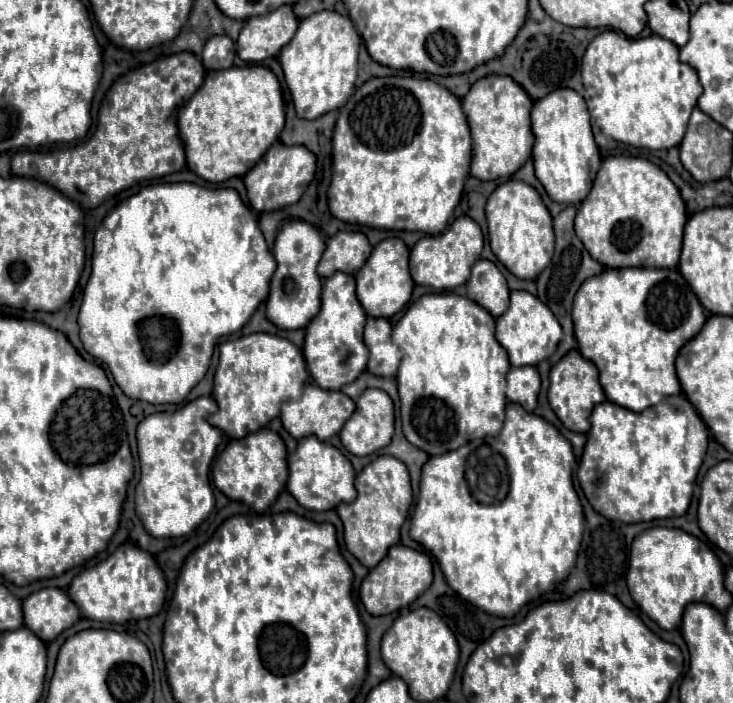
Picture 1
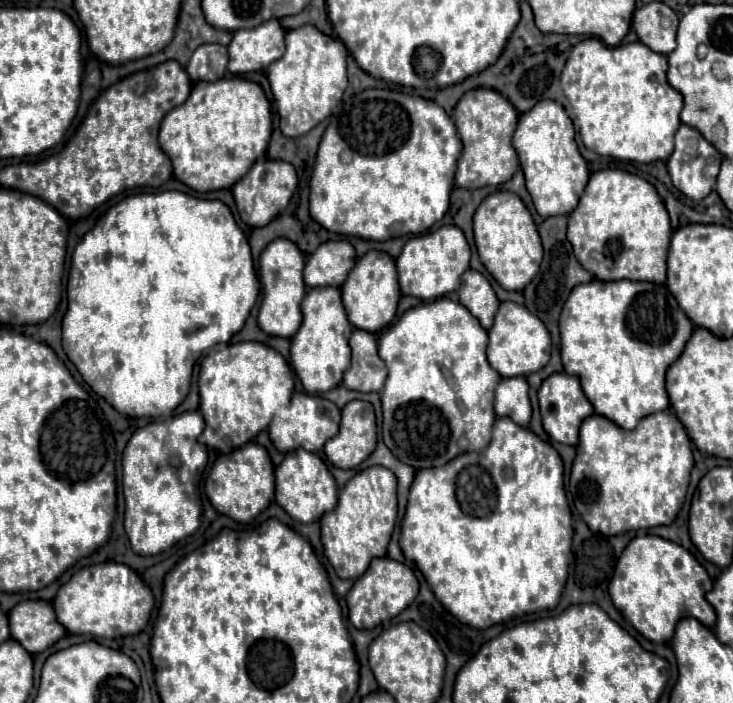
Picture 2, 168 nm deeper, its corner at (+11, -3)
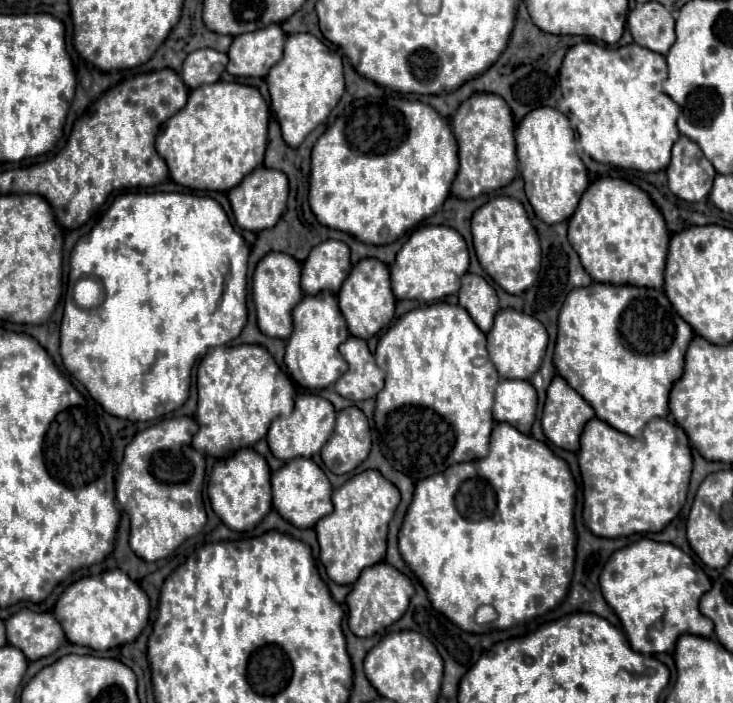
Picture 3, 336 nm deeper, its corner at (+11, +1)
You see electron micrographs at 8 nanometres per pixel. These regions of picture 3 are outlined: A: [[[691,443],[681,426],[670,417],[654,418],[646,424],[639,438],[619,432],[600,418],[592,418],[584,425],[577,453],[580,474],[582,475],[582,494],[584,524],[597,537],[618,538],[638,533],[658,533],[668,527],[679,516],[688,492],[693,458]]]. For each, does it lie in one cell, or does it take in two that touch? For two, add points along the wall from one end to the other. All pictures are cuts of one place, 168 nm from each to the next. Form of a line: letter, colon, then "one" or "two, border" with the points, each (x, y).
A: one

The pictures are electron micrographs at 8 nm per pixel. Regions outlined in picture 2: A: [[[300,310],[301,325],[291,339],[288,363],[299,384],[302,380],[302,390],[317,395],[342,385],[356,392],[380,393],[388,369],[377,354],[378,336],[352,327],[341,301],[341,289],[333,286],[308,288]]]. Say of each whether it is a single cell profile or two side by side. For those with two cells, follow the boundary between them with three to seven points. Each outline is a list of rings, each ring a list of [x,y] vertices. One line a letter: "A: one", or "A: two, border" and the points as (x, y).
A: two, border (355, 329), (348, 338), (350, 361), (340, 379), (341, 384)

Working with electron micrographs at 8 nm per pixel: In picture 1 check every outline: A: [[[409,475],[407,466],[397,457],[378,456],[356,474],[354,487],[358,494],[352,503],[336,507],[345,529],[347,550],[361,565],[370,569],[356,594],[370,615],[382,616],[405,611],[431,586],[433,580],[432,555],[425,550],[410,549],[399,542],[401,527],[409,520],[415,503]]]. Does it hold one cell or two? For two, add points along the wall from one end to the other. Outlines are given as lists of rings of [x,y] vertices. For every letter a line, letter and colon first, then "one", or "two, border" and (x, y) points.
A: two, border (400, 542), (393, 544), (370, 569)

